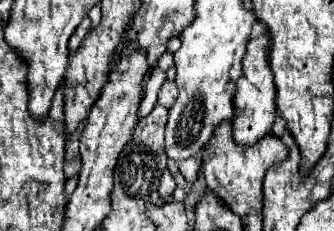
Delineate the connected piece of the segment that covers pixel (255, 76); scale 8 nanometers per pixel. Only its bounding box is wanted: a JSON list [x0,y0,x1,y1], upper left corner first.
[233,32,277,146]

